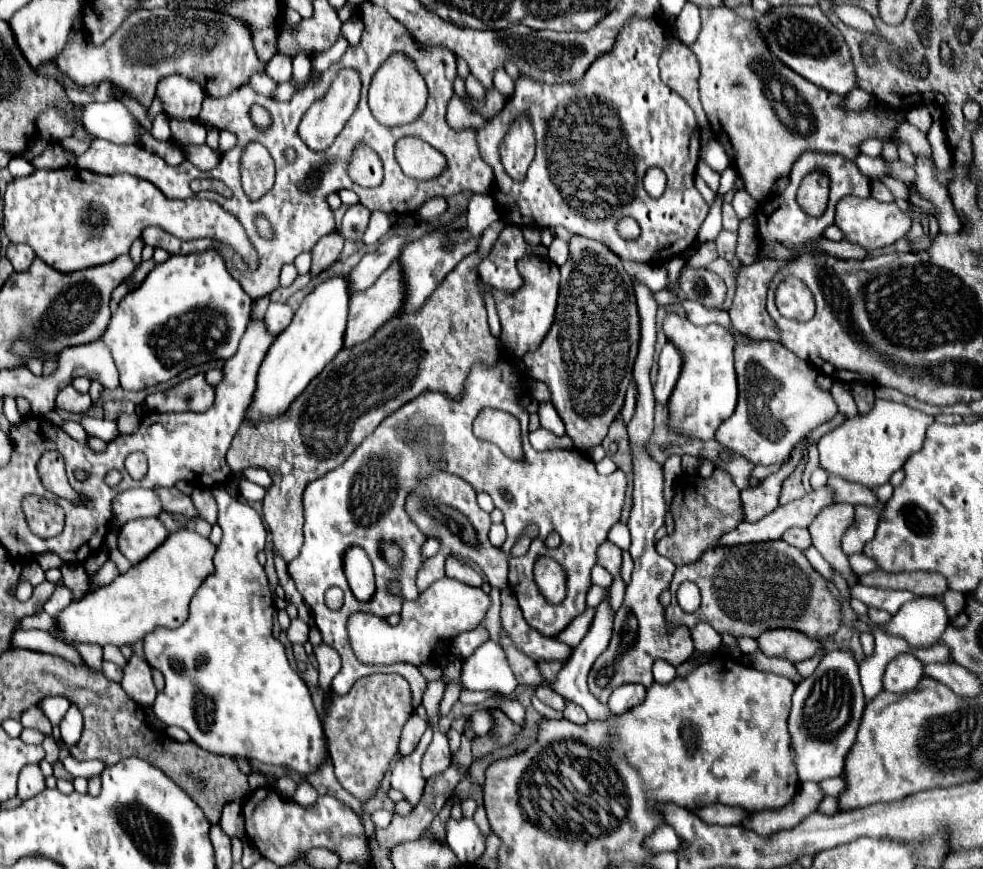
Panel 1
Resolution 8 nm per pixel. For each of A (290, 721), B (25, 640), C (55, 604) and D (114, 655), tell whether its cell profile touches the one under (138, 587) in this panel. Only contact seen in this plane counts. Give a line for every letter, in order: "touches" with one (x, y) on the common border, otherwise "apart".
A: touches (190, 600)
B: touches (58, 638)
C: touches (63, 609)
D: touches (111, 644)

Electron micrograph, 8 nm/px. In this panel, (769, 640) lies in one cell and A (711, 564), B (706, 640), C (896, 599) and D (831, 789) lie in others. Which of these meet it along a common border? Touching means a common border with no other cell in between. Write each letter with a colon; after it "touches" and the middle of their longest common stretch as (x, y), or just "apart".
A: touches (792, 629)
B: apart
C: apart
D: apart

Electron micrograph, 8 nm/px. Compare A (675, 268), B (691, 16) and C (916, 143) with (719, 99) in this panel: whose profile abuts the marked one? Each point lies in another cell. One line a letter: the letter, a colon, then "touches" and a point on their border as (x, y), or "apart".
A: apart
B: touches (700, 27)
C: touches (896, 127)

